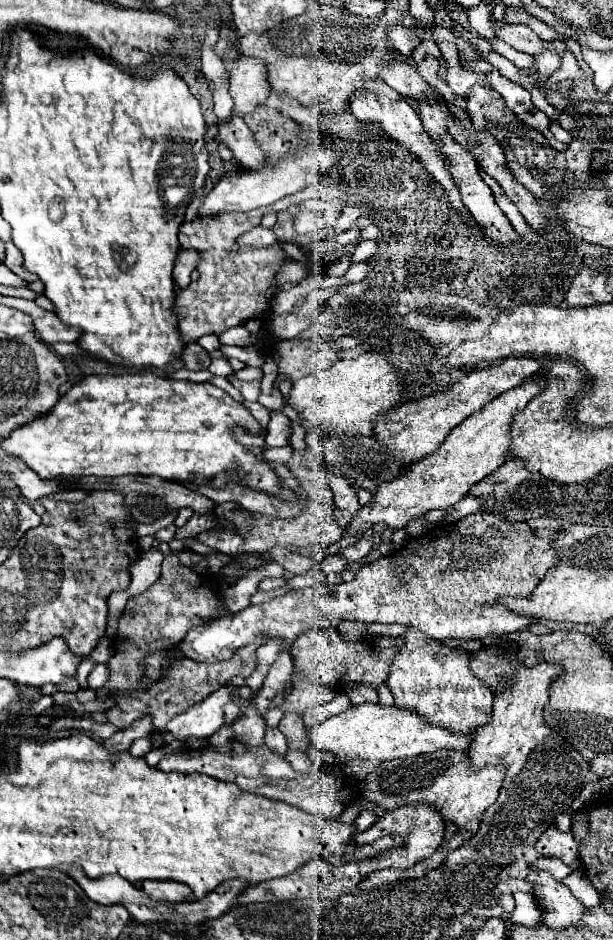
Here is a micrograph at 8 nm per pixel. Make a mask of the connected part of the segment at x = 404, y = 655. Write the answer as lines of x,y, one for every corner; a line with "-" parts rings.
407,631
387,679
395,705
419,713
431,725
439,725
455,733
475,735
477,727
491,721
493,695
471,673
469,657
469,651
447,647
435,639
429,639
421,631

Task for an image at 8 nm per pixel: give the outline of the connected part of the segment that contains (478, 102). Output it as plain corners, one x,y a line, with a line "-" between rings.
475,83
471,91
475,91
475,95
467,95
467,113
471,115
475,129
485,131
489,123
509,125
509,109
505,99
495,89

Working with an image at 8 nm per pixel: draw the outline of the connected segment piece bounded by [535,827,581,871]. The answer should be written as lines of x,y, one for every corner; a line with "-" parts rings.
549,827
549,829
539,837
539,841
537,841
537,845
535,845
535,849
537,849
541,855
561,859
571,871
577,871
577,869
581,867
577,847
579,847
579,845
575,845
571,833
555,831
555,827

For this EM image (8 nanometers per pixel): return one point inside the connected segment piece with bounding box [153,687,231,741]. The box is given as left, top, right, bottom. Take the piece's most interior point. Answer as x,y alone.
201,720

